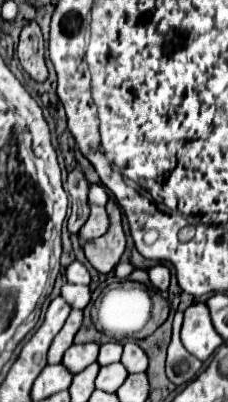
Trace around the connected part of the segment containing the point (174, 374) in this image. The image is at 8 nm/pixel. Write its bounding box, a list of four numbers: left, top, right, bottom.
[165,321,203,385]

